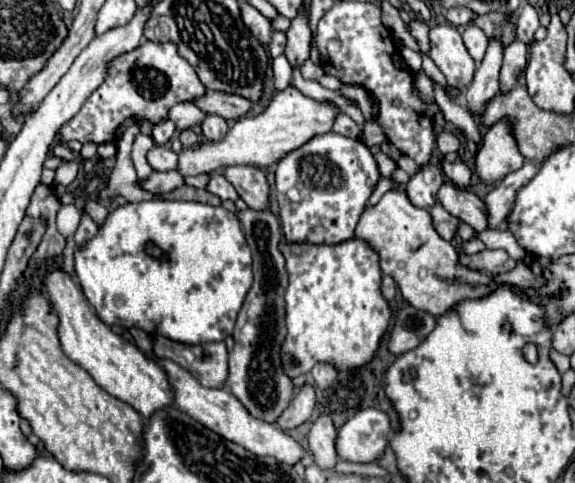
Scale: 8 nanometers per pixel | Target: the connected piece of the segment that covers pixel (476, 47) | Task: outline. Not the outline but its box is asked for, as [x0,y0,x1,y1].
[462,24,488,64]

